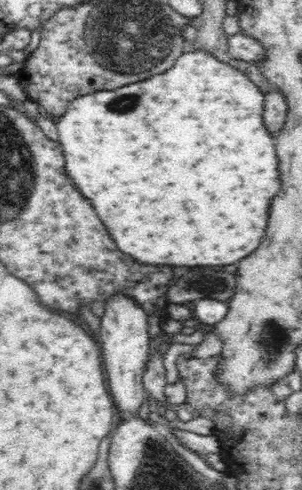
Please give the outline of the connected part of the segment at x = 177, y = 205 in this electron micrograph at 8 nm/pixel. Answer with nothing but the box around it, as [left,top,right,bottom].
[55,50,280,266]

